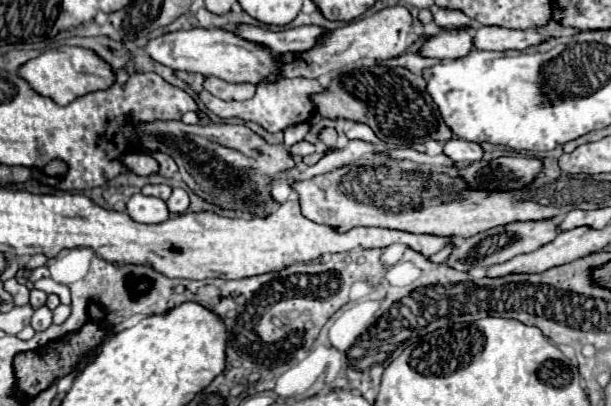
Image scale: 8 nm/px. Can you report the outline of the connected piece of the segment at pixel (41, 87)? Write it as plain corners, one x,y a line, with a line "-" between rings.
59,46
41,52
37,58
27,60
19,66
17,74
41,96
51,98
55,104
69,104
73,98
87,94
89,90
105,90
115,82
111,66
103,62
95,52
77,46

